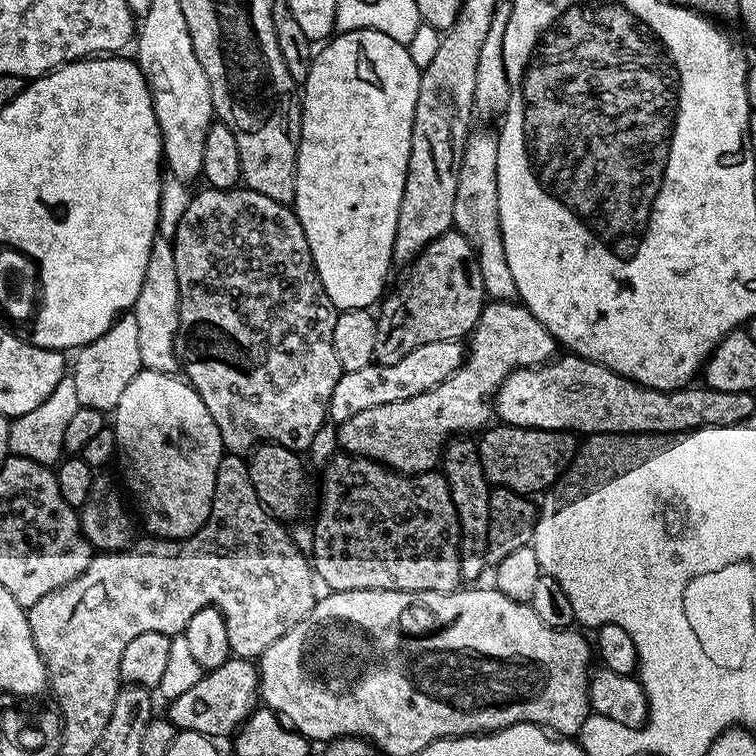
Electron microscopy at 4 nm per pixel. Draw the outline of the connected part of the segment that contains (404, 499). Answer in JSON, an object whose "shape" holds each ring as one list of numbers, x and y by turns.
{"shape":[[339,454,324,468,324,493,320,496,320,513,316,516,316,524,311,525,312,550,310,563,315,575,322,577,330,585,332,592,342,590,398,590,399,592,454,592,461,587,460,579,460,555,458,554,458,542,460,531,458,530,458,514,454,510,454,502,450,498,450,486,444,481,439,471,421,472,418,476,405,476,393,472,376,464,373,460,367,460,361,456,349,456]]}

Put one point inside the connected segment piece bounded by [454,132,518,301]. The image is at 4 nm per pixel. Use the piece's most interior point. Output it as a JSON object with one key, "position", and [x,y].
{"position":[476,216]}

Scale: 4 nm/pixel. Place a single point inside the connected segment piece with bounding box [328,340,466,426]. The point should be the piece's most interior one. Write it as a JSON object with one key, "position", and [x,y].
{"position":[427,365]}

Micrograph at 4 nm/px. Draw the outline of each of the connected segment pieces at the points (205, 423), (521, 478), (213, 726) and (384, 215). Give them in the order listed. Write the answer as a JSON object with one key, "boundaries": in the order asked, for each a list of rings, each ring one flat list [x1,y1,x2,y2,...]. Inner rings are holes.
{"boundaries":[[[146,368,118,398,115,416,116,442,122,456,136,464,144,495,144,520,153,537,188,539,208,520,218,466,226,454,206,402,187,379]],[[500,424,489,427,479,437,478,447,489,484,525,494,540,494,564,475,569,463,576,457,578,440,575,435,567,432,515,428,509,424]],[[230,658,213,672,204,672,190,690,168,705,166,719,181,732,197,732,203,736,231,737,261,703,260,669,251,660]],[[354,30,333,35,315,53,310,66,310,74,302,81,302,107,300,110,300,149,296,159,296,202,294,211,302,222,306,242,310,242,310,254,318,270,318,278,326,290,332,305,337,310,346,308,373,307,372,303,384,292,384,283,388,280,388,268,393,267,392,251,394,234,398,230,398,206,402,206,402,190,406,186,406,170,410,162,410,138,414,130,414,106,418,106,418,82,421,69,414,66,408,46,394,42,390,34,378,30]]]}

